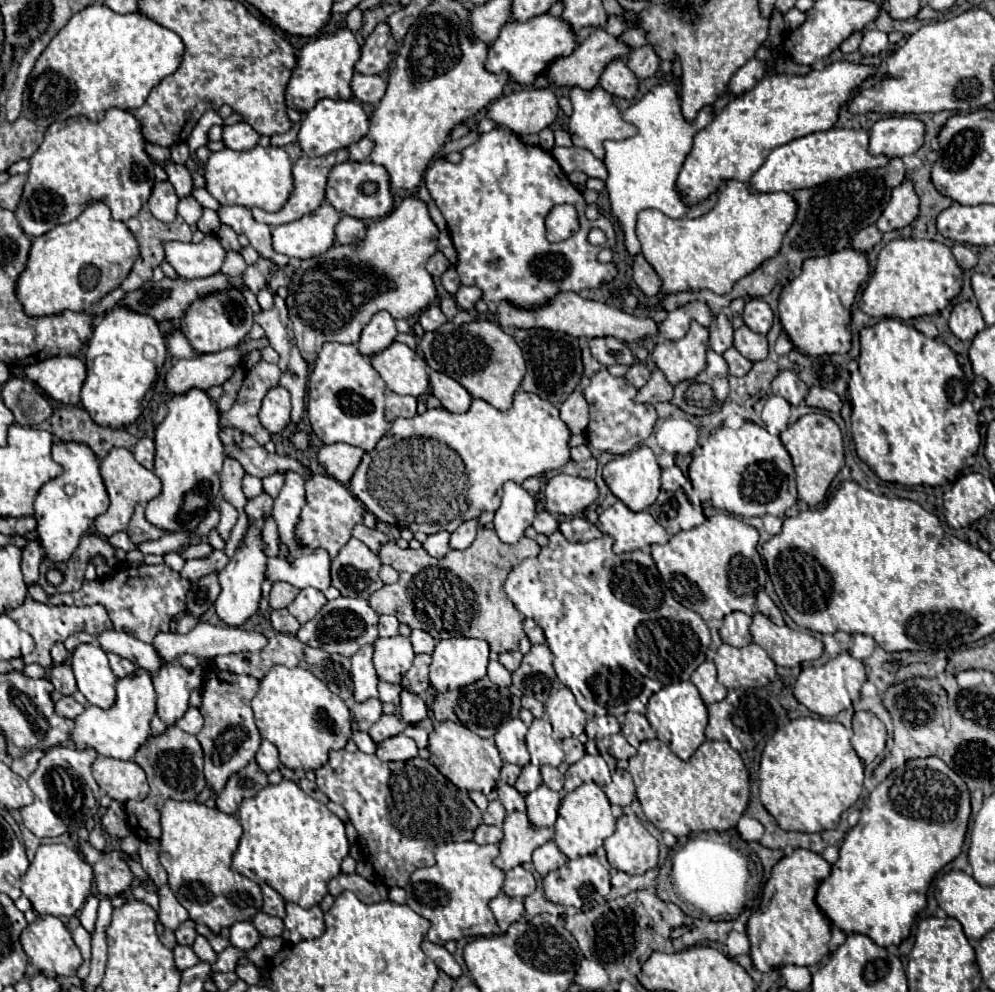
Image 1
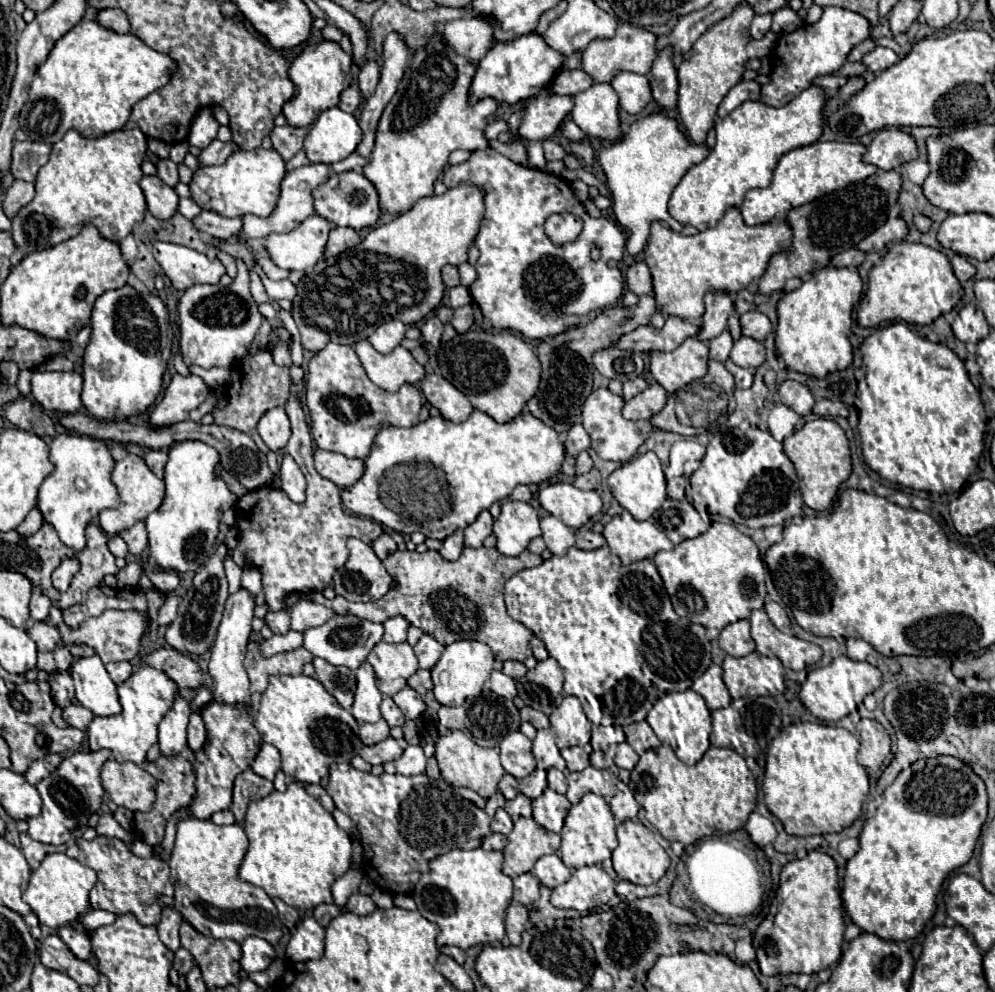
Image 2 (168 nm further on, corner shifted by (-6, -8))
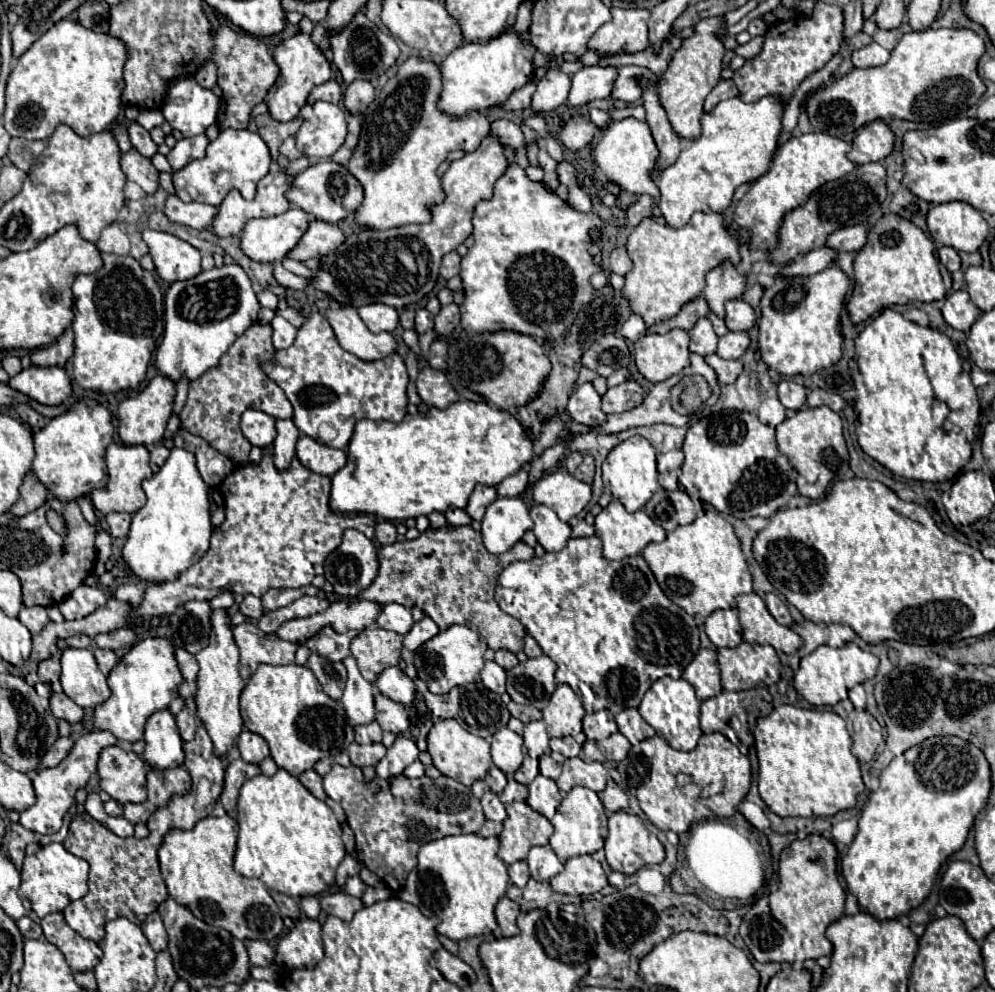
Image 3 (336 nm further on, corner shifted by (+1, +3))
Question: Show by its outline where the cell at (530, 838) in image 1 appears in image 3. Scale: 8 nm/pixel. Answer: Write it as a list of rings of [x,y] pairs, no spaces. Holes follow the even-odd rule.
[[[521,801],[507,805],[507,813],[509,817],[503,821],[503,831],[499,835],[499,859],[511,865],[525,859],[531,847],[547,845],[553,825],[547,817],[529,809],[529,805]]]

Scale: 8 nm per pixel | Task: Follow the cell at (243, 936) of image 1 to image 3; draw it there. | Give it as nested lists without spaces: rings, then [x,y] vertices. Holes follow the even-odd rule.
[[[247,941],[245,947],[249,951],[251,965],[269,967],[273,963],[273,959],[275,959],[275,951],[265,941]]]

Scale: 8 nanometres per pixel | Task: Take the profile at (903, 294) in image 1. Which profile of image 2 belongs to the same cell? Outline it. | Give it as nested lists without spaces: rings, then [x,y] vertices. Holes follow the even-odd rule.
[[[902,242],[890,248],[882,262],[870,270],[868,290],[860,302],[856,320],[864,328],[878,328],[894,320],[924,326],[950,312],[960,302],[962,294],[964,290],[946,254],[924,244]]]

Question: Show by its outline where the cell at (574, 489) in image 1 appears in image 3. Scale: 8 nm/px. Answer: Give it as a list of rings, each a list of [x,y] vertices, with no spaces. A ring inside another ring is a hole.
[[[553,471],[543,475],[531,489],[535,503],[551,507],[561,521],[579,515],[591,499],[591,487],[575,479],[567,471]]]

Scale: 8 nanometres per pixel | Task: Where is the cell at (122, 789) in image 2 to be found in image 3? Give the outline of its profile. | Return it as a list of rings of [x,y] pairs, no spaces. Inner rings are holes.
[[[113,745],[101,751],[99,763],[99,787],[111,795],[117,803],[143,803],[147,797],[147,767],[133,751]]]

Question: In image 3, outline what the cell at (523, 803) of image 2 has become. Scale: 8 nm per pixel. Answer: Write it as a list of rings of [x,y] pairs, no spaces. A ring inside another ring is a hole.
[[[509,777],[507,787],[505,787],[503,793],[499,795],[499,799],[501,799],[505,805],[509,805],[511,801],[525,801],[525,799],[527,799],[527,787],[521,785],[521,783],[517,783],[513,777]]]

